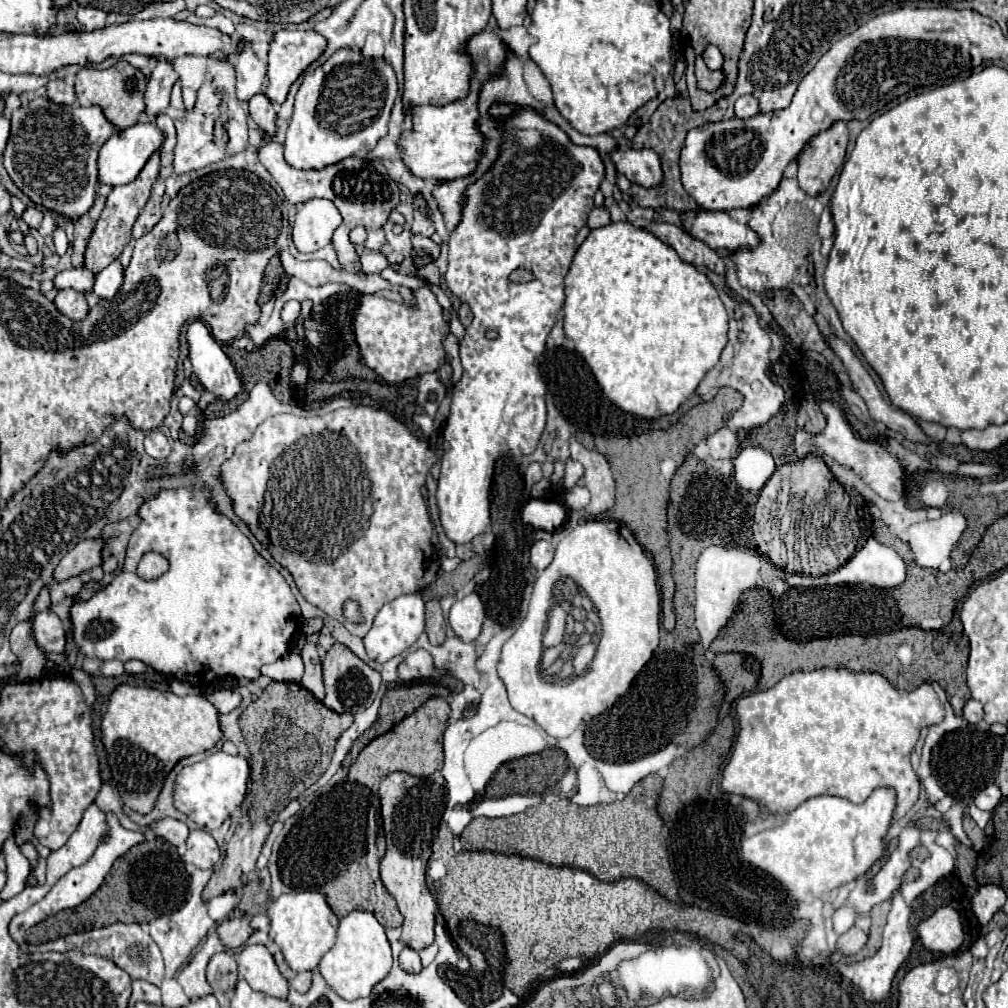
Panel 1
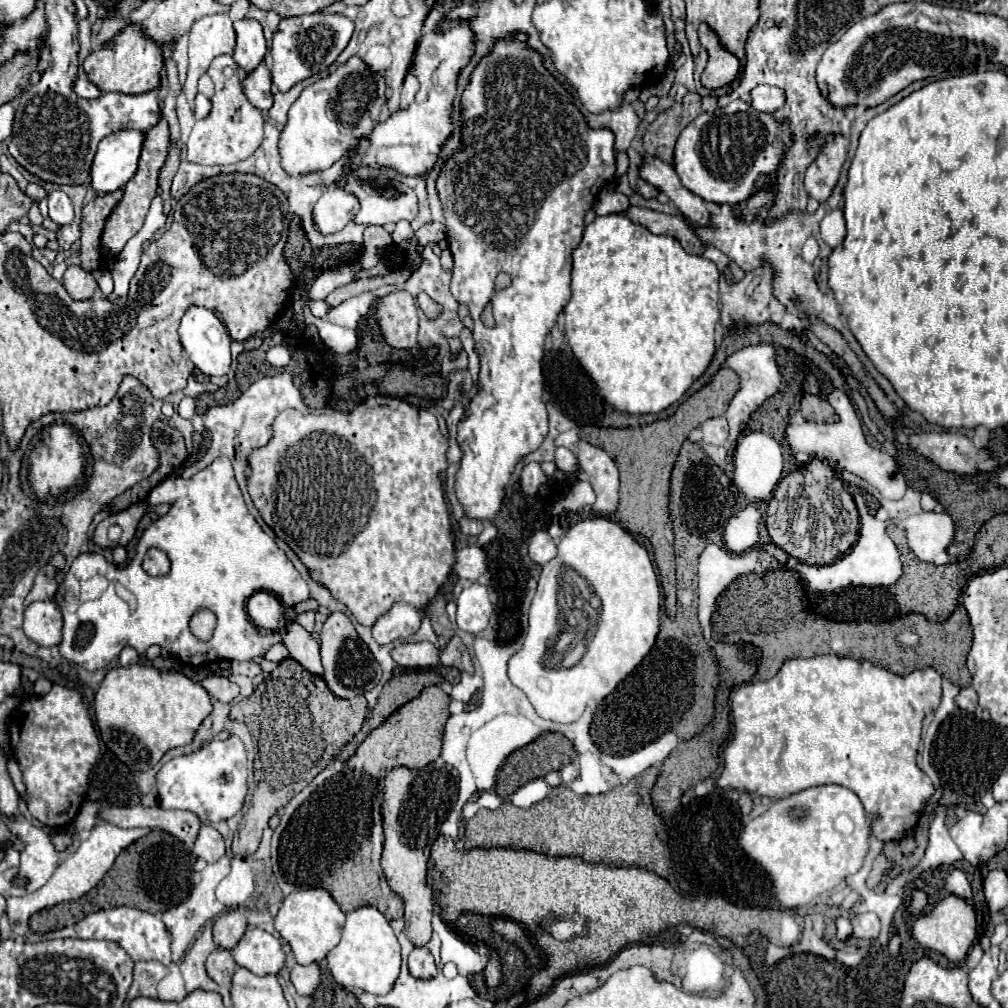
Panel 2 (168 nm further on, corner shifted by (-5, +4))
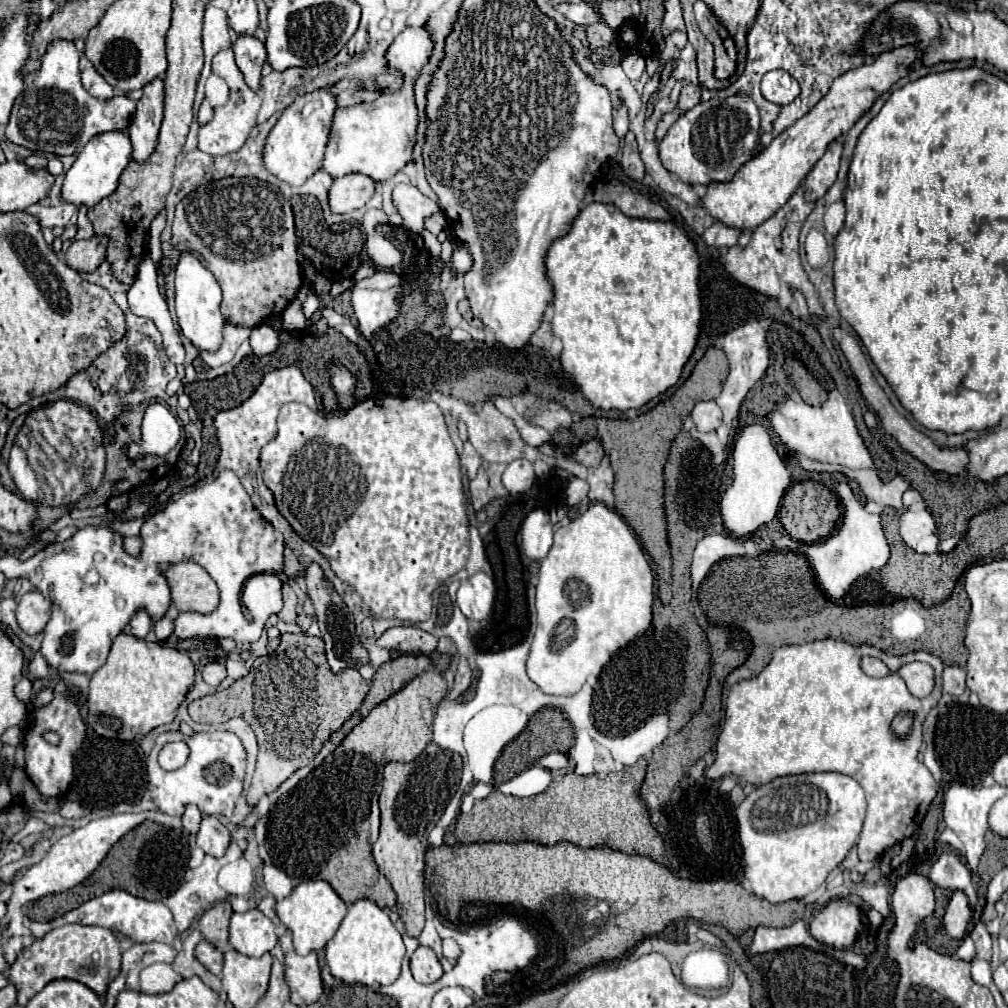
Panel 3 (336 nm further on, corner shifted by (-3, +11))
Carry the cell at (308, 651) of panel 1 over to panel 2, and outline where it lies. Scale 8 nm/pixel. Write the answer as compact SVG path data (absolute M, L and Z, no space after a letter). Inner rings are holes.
M292 623L284 635L284 645L292 653L292 659L298 661L308 673L322 677L324 669L320 663L320 645L318 641L304 631L298 623Z

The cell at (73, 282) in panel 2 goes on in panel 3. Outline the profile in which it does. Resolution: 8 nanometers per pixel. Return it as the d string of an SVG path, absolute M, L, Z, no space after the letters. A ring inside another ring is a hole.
M106 236L76 240L66 250L66 264L78 272L94 272L106 258Z

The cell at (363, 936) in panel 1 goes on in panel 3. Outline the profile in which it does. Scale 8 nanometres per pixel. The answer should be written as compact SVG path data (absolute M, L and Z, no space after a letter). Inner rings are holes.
M356 900L348 906L338 932L324 950L326 964L336 980L342 980L346 984L364 984L368 988L392 984L400 976L402 958L406 954L402 936L394 928L392 920L372 900Z

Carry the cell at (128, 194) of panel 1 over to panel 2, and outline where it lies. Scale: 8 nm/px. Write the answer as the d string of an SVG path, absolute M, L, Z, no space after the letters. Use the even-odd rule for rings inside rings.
M164 119L158 121L156 127L148 129L146 133L146 141L144 141L144 149L142 149L142 155L140 155L140 165L138 165L138 171L136 175L126 183L124 187L124 197L120 199L120 203L114 207L112 215L108 217L106 225L104 225L104 231L102 231L102 237L100 237L100 245L102 245L102 255L104 259L110 259L110 257L116 257L124 245L128 243L130 237L134 237L142 223L144 223L144 217L148 213L148 207L150 207L150 201L156 193L156 187L158 187L158 175L160 175L160 169L166 161L166 155L168 155L168 141L170 141L170 133L168 133L168 123Z

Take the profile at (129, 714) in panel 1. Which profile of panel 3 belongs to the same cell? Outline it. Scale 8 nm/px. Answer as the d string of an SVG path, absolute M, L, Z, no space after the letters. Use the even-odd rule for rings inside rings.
M120 632L114 642L106 664L92 674L90 694L88 694L88 724L96 734L116 740L140 740L152 728L168 724L174 720L180 702L194 682L194 664L180 650L168 648L162 642L146 642L128 632Z

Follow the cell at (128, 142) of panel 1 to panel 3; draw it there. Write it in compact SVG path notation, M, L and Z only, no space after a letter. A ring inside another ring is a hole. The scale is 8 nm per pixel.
M102 132L94 136L78 154L74 160L72 168L64 174L64 184L62 184L62 198L70 204L76 206L96 206L102 198L110 196L118 188L118 178L126 164L132 158L132 142L130 136L124 132Z

